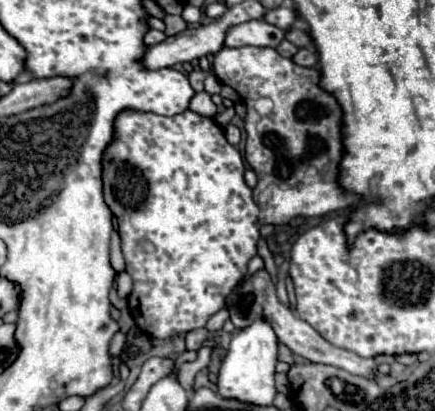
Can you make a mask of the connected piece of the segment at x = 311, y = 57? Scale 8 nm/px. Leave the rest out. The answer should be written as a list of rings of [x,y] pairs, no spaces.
[[[299,48],[299,52],[293,56],[293,62],[297,62],[299,66],[309,66],[309,68],[313,68],[313,66],[317,66],[319,58],[317,58],[315,52],[311,52],[311,50],[307,50],[307,48]]]

